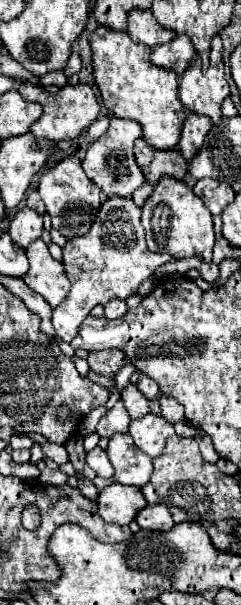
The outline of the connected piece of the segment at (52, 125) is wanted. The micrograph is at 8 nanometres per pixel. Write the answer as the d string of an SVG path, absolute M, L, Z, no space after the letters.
M24 84L18 88L18 92L24 96L28 102L38 102L44 112L36 124L32 124L30 132L38 138L50 138L50 140L74 140L82 134L84 128L88 128L100 112L100 104L94 96L94 90L90 84L76 84L70 86L66 84L58 94L48 94L44 88L32 88L32 84Z

